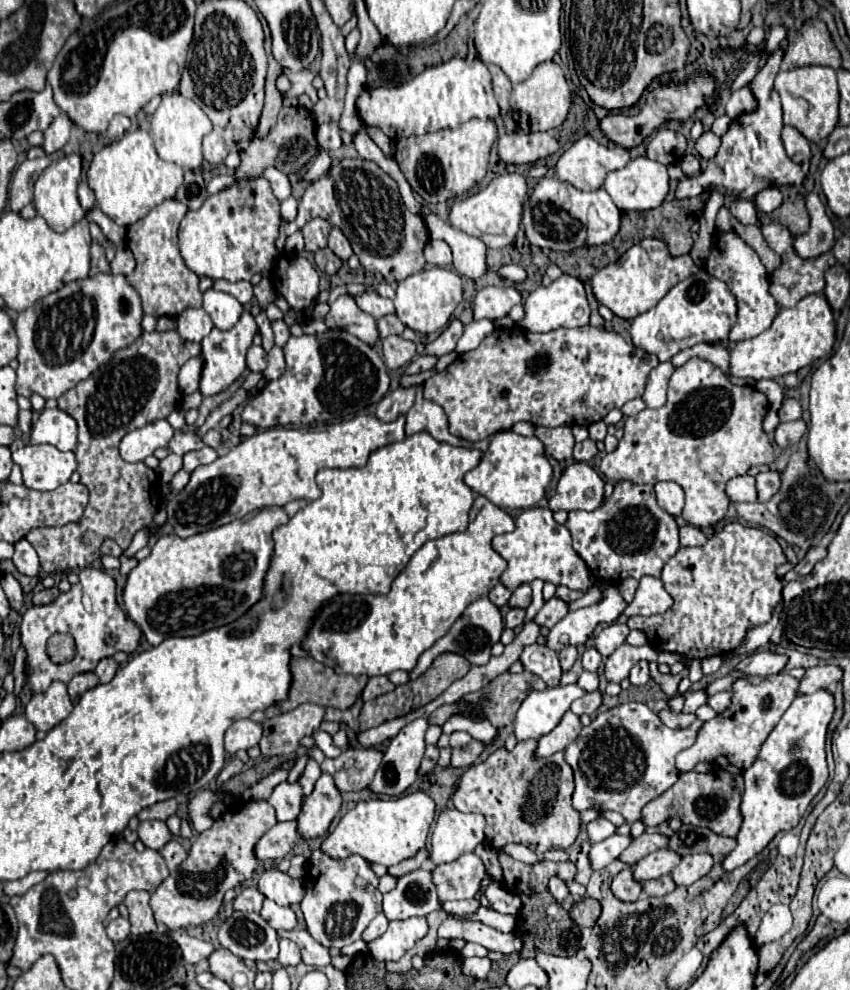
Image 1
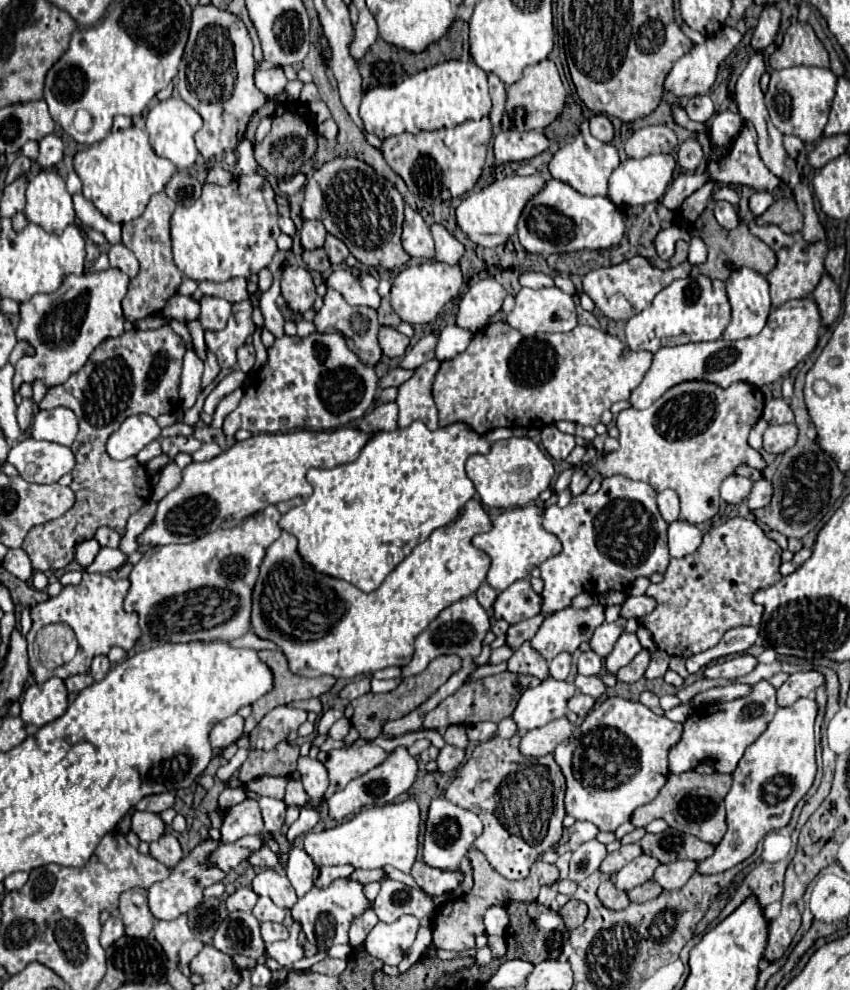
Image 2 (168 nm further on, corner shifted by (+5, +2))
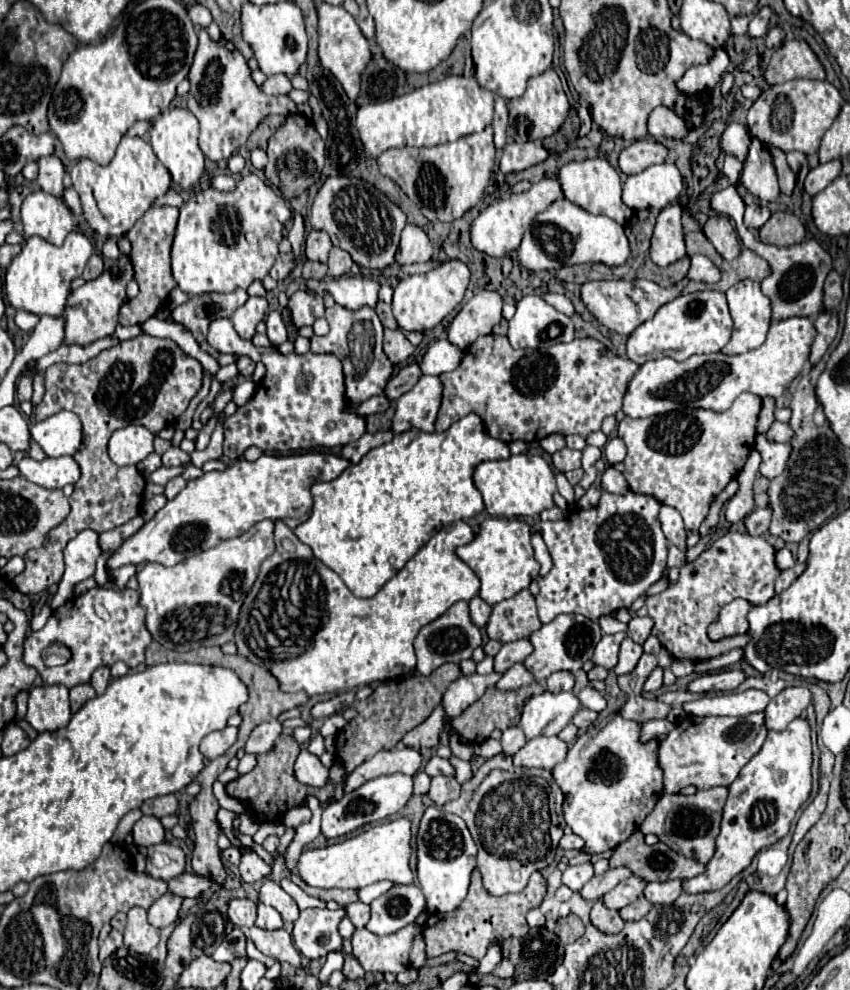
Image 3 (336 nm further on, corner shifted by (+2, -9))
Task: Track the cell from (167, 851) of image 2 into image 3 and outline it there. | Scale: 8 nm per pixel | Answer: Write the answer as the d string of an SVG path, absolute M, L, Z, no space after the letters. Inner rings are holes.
M168 842L156 844L148 848L148 864L146 872L154 878L172 880L174 876L180 876L184 872L186 858L180 846L172 846Z

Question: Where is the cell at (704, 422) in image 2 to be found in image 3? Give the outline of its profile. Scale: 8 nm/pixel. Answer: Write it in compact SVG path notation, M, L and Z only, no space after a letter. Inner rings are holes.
M746 392L724 412L682 408L638 420L626 416L618 424L618 436L628 448L624 478L630 490L654 496L660 504L674 506L682 514L686 530L698 532L702 520L708 516L712 500L738 476L754 448L760 410L762 398Z

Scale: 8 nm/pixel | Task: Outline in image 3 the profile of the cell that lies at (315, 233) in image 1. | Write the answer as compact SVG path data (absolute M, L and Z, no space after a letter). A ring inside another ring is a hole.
M312 230L306 238L306 258L308 260L318 260L318 262L328 262L328 252L332 248L332 242L326 232L316 232Z

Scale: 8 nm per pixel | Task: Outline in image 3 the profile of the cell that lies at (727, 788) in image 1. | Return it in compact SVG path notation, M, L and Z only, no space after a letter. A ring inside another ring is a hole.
M728 788L698 790L692 796L686 794L662 794L654 812L642 822L642 834L656 834L664 844L674 848L678 854L696 858L698 862L710 862L716 852L716 838L722 822L722 808L728 798Z

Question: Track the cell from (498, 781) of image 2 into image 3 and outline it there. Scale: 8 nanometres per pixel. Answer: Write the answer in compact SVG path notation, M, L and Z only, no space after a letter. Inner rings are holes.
M498 754L494 758L488 758L474 772L474 776L462 784L462 794L456 800L446 802L440 808L442 812L452 812L460 816L468 824L478 844L478 868L482 872L484 888L494 896L504 896L508 892L522 892L532 872L544 870L546 866L552 864L558 842L564 834L562 830L566 826L562 804L564 804L564 794L552 778L538 776L528 768L516 768L512 764L512 756Z

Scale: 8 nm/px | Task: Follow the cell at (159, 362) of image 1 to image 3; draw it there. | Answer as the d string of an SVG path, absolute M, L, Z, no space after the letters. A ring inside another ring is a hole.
M142 334L100 352L84 364L52 364L44 372L44 386L44 400L34 408L36 420L46 420L60 410L70 410L82 420L84 442L74 454L82 476L74 484L74 494L70 496L72 512L68 518L48 532L40 548L26 552L26 570L14 578L14 586L22 594L36 594L60 582L65 570L63 550L78 532L90 528L100 534L126 524L142 512L146 480L136 466L120 468L106 456L108 440L116 428L132 422L140 422L154 434L174 424L202 386L202 366L184 354L174 340Z

